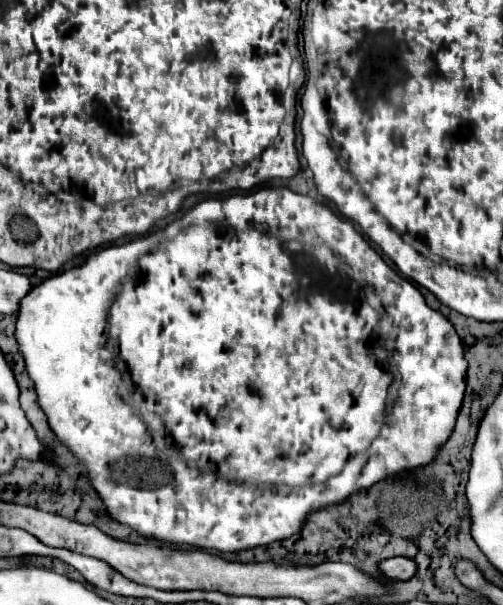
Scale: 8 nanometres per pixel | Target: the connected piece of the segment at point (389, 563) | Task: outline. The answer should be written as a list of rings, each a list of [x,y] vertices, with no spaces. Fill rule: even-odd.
[[[401,556],[399,558],[389,558],[389,560],[379,562],[379,572],[387,580],[393,580],[393,582],[409,580],[415,574],[415,562],[409,560],[409,558],[401,558]]]

